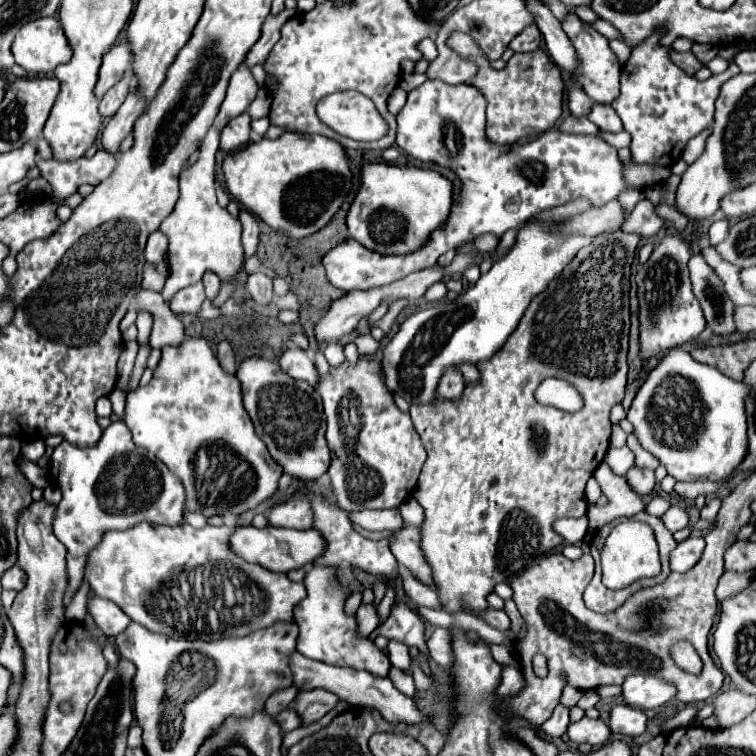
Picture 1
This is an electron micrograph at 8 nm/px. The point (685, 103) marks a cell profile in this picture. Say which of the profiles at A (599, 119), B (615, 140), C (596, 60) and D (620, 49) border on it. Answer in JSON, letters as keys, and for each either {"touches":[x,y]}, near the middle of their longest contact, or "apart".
{"A":{"touches":[618,116]},"B":{"touches":[629,135]},"C":{"touches":[619,85]},"D":{"touches":[628,58]}}

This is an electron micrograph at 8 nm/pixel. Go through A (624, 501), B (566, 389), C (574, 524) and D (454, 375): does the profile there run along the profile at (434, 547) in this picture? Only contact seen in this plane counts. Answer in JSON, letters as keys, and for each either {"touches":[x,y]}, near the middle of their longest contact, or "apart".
{"A":{"touches":[596,468]},"B":{"touches":[554,405]},"C":{"touches":[559,520]},"D":{"touches":[453,399]}}

